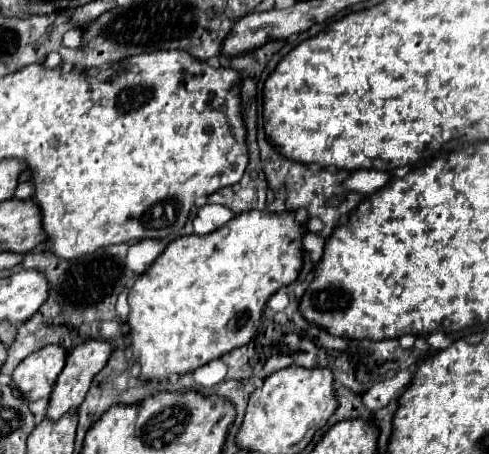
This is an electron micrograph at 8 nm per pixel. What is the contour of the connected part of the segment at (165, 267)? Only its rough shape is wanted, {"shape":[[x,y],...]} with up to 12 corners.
{"shape":[[295,212],[181,236],[129,292],[165,380],[245,346],[297,280]]}

